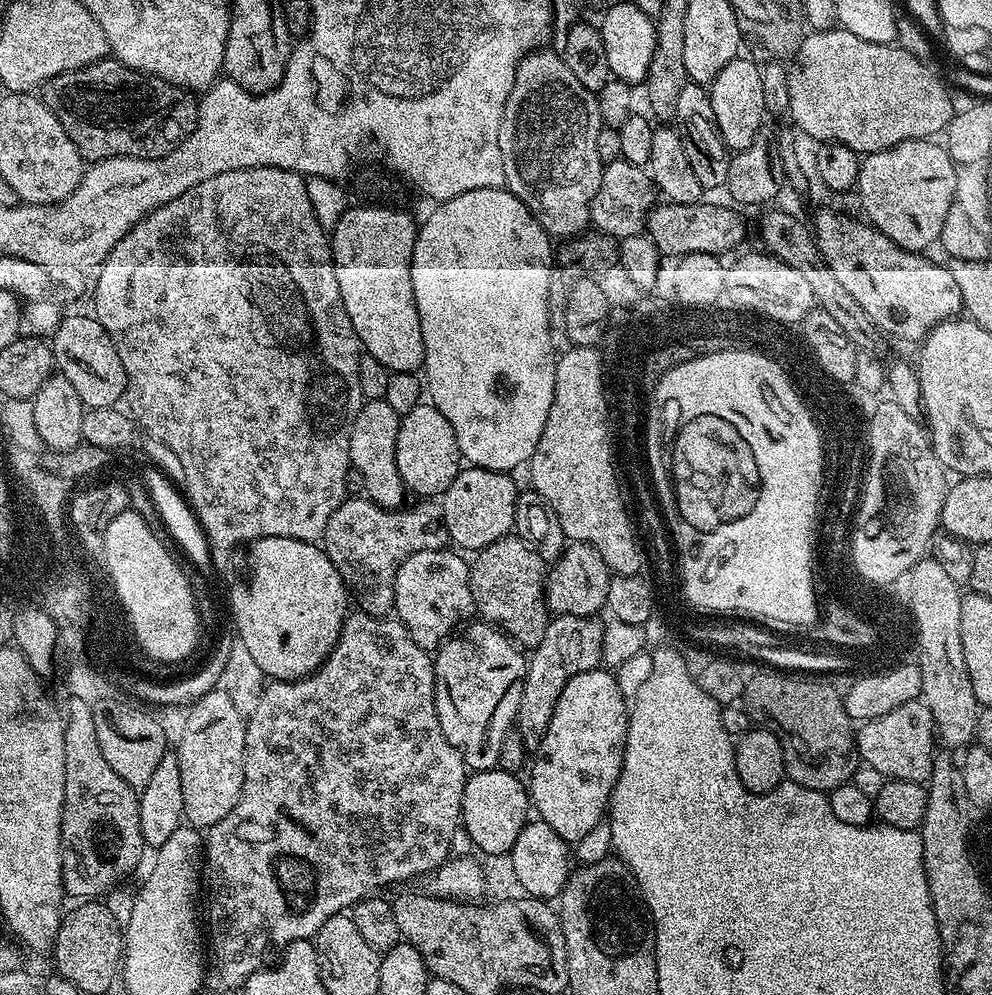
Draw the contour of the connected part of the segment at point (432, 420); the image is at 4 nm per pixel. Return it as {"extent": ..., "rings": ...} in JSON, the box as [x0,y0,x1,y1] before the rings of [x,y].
{"extent":[394,402,462,498],"rings":[[[421,402],[405,416],[400,417],[398,442],[394,450],[394,462],[405,489],[416,498],[436,498],[454,482],[460,473],[462,457],[458,438],[454,438],[454,426],[431,402]]]}

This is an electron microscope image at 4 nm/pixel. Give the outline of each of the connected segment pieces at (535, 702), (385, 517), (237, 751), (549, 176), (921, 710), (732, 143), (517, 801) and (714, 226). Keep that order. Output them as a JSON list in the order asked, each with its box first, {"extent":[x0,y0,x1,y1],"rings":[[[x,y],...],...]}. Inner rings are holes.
[{"extent":[514,615,604,750],"rings":[[[553,615],[546,634],[542,634],[542,642],[531,653],[514,725],[530,750],[539,748],[546,726],[550,726],[554,706],[558,706],[558,698],[562,698],[562,690],[566,690],[566,682],[570,682],[574,674],[586,674],[586,670],[601,667],[604,624],[598,621],[596,616]]]},{"extent":[323,495,449,617],"rings":[[[363,495],[354,496],[345,498],[338,510],[330,514],[330,522],[326,522],[323,550],[330,562],[334,562],[334,570],[338,570],[355,607],[371,616],[387,617],[395,609],[394,578],[398,566],[402,566],[410,554],[449,547],[439,503],[416,502],[413,508],[407,508],[401,506],[389,510]]]},{"extent":[174,690,246,830],"rings":[[[213,690],[206,693],[202,698],[193,700],[187,709],[188,717],[180,728],[180,741],[175,741],[174,755],[178,758],[178,771],[182,774],[182,806],[184,807],[185,821],[191,827],[201,830],[212,828],[234,806],[240,797],[242,782],[244,781],[244,747],[246,746],[246,720],[243,715],[239,716],[236,705],[228,697],[227,693]]]},{"extent":[498,50,605,238],"rings":[[[533,50],[522,58],[522,62],[516,67],[516,77],[514,86],[506,98],[506,106],[502,114],[502,126],[498,126],[498,150],[502,150],[502,166],[504,167],[504,183],[507,191],[515,194],[520,201],[532,212],[532,217],[544,227],[549,237],[571,238],[581,235],[589,227],[591,218],[591,203],[594,196],[598,194],[599,184],[605,165],[600,163],[598,158],[598,130],[602,126],[599,116],[597,93],[586,90],[578,78],[574,78],[574,73],[570,71],[570,66],[566,66],[563,55],[553,50]]]},{"extent":[856,698,938,782],"rings":[[[920,698],[902,702],[898,710],[882,714],[882,718],[865,720],[856,732],[856,751],[865,764],[874,766],[888,780],[924,782],[932,772],[933,757],[938,752],[938,737],[931,712]]]},{"extent":[708,58,766,153],"rings":[[[737,58],[731,60],[714,77],[708,88],[710,98],[711,117],[716,122],[716,128],[720,131],[720,137],[724,140],[725,146],[733,153],[746,150],[761,135],[760,127],[766,121],[764,111],[764,90],[766,81],[760,73],[761,65],[755,59]]]},{"extent":[460,767,530,856],"rings":[[[500,767],[488,768],[485,772],[472,772],[464,783],[460,818],[462,832],[472,839],[476,848],[488,856],[511,853],[518,834],[530,820],[530,797],[525,781],[515,772],[504,772]]]},{"extent":[646,202,744,258],"rings":[[[660,202],[649,212],[646,235],[652,239],[661,257],[679,258],[686,254],[701,252],[723,257],[724,252],[736,248],[744,240],[744,220],[732,206],[723,208],[720,204],[674,204]]]}]

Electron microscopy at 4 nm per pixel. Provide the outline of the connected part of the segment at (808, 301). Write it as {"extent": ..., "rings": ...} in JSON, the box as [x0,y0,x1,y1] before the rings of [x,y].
{"extent":[724,251,816,325],"rings":[[[767,251],[748,252],[727,269],[724,287],[727,299],[733,300],[740,310],[747,310],[757,316],[766,316],[780,324],[799,325],[813,311],[816,298],[810,288],[809,279],[799,270],[788,266]]]}

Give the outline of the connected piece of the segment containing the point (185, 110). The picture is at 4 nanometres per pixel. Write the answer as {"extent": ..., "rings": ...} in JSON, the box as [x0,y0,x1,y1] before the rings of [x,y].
{"extent":[42,58,198,162],"rings":[[[115,58],[76,66],[45,80],[42,99],[88,162],[115,156],[158,158],[177,148],[196,127],[198,100],[191,91],[135,72]]]}

